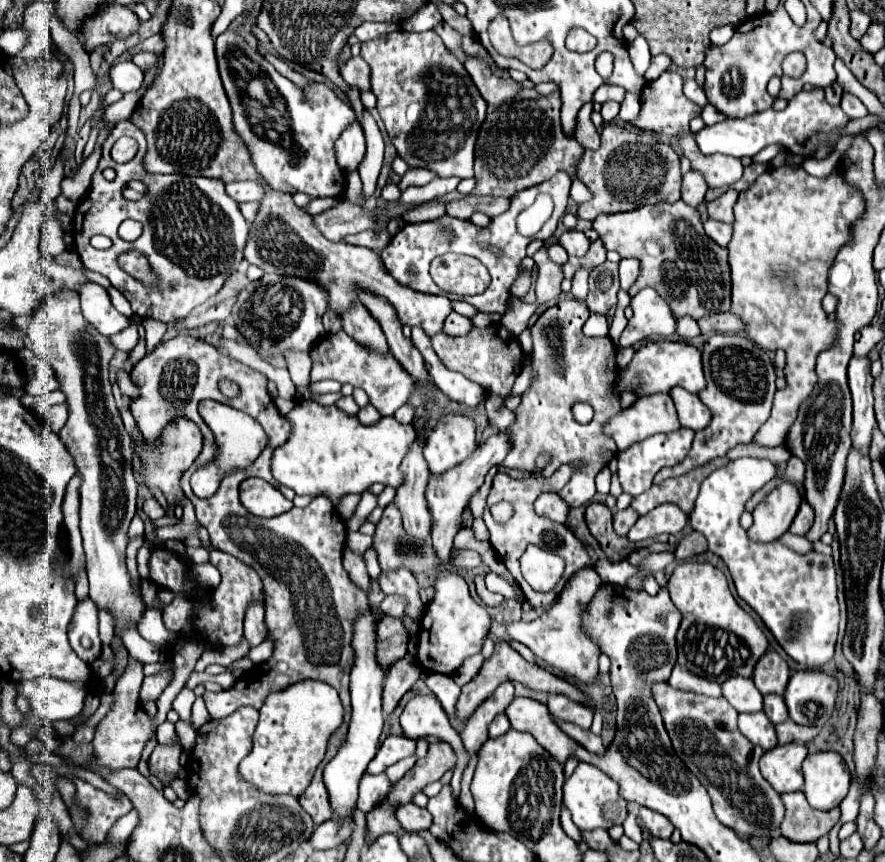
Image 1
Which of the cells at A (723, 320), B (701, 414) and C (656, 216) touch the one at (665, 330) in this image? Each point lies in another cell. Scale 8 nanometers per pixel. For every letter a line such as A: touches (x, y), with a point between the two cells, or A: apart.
A: apart
B: apart
C: touches (661, 298)

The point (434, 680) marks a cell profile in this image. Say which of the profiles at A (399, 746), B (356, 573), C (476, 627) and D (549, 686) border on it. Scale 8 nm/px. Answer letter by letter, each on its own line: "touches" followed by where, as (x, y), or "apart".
A: apart
B: apart
C: touches (437, 672)
D: touches (457, 703)

